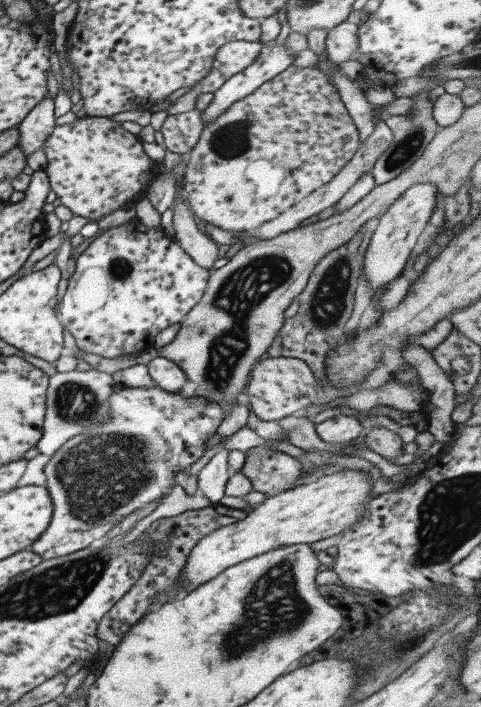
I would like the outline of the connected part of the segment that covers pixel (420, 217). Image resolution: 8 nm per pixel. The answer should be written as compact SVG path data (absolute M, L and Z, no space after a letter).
M418 184L405 190L378 218L372 237L364 255L364 276L370 282L372 291L377 291L398 277L406 264L412 250L416 248L418 236L424 232L426 224L436 207L435 184Z

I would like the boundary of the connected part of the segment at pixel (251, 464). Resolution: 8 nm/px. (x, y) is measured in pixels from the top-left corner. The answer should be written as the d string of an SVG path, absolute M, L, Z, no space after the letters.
M257 446L245 451L245 463L241 472L251 480L254 491L270 498L300 485L297 480L304 471L296 457Z

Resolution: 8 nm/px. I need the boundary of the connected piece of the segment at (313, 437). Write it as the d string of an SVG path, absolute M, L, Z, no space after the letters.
M302 414L281 418L278 424L287 431L289 441L300 449L324 449L325 442L318 438L311 418Z

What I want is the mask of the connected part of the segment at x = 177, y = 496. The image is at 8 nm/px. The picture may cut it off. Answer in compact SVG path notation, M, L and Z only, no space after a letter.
M175 484L171 489L170 494L162 499L156 509L142 520L138 520L135 528L119 541L120 547L124 547L135 541L160 518L174 517L187 510L198 510L212 505L212 502L203 495L189 496L186 494L182 485Z

